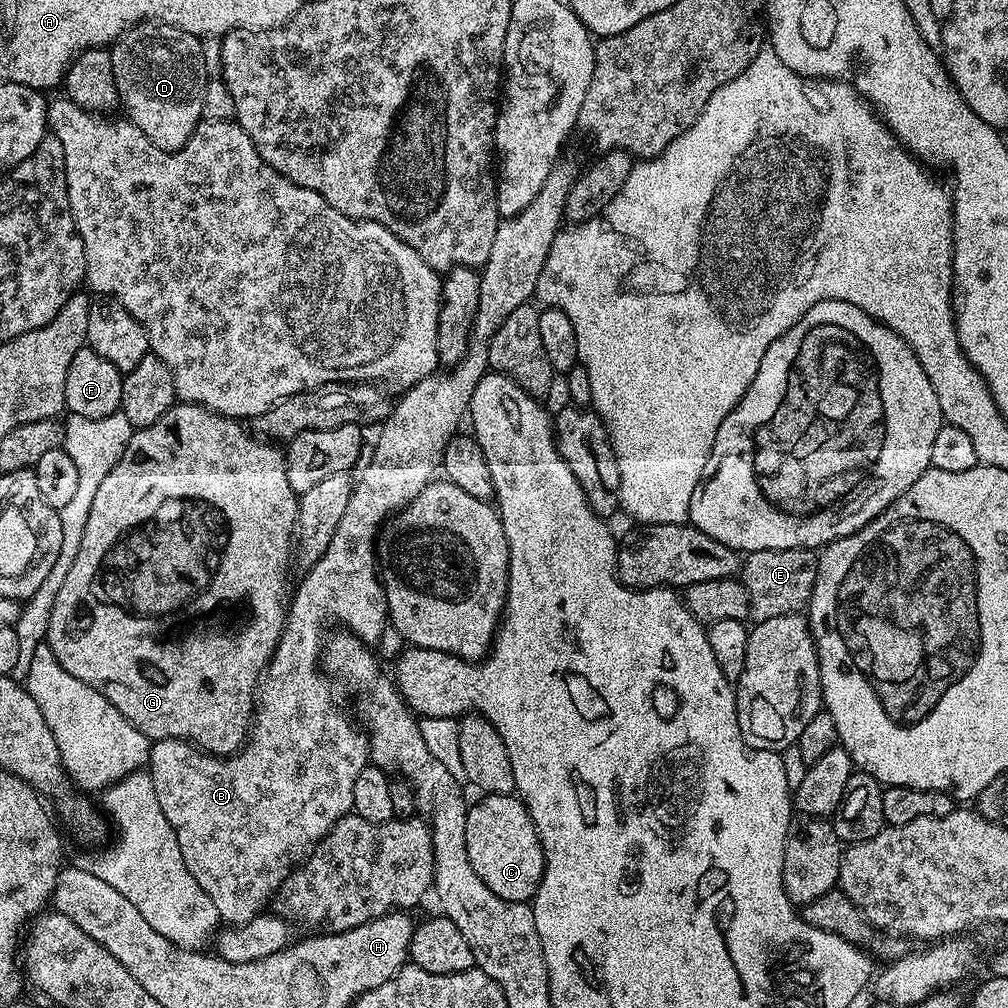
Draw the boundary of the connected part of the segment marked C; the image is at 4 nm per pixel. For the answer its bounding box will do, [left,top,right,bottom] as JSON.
[466,792,544,904]

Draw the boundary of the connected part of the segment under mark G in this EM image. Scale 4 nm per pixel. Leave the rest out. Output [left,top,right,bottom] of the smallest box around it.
[46,402,298,758]

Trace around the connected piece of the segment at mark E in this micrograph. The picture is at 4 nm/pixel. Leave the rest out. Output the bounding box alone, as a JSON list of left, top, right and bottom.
[738,548,818,621]

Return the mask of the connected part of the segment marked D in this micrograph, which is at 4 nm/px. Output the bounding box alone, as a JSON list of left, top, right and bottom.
[111,22,210,152]

